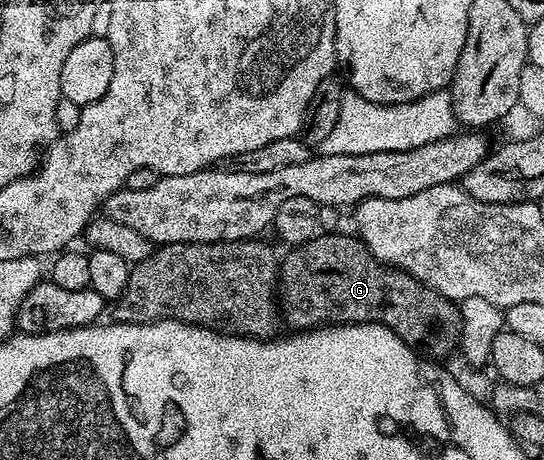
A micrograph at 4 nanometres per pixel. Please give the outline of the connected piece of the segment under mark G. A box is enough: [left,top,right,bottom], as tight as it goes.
[278,233,460,360]

